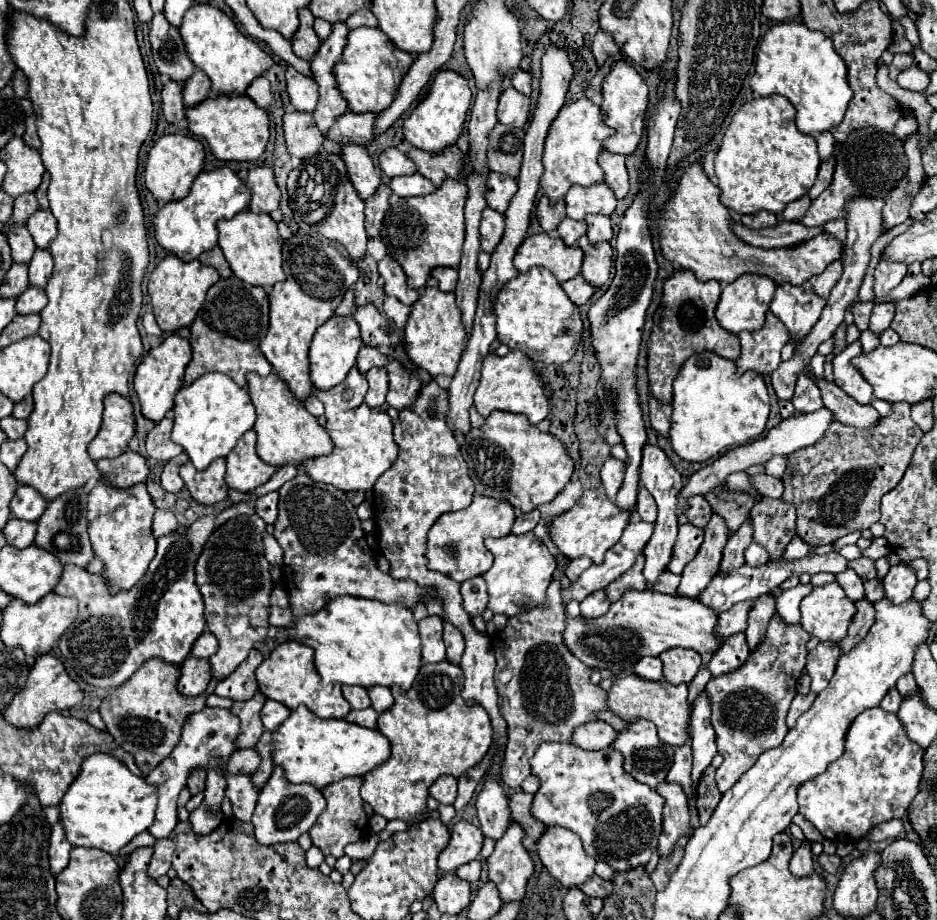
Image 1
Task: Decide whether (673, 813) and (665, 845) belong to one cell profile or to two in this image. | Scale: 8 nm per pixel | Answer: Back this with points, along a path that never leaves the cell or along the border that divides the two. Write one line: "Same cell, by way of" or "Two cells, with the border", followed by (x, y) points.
Same cell, by way of (669, 842)

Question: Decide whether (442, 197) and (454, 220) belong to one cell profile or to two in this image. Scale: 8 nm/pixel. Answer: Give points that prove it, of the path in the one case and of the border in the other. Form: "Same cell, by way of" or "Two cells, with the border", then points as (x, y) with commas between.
Same cell, by way of (444, 210)

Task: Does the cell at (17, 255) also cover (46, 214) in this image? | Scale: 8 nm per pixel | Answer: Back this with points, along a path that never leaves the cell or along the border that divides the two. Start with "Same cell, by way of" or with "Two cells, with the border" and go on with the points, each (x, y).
Two cells, with the border (26, 224), (26, 227), (28, 228), (28, 231), (30, 231), (34, 243), (37, 245), (37, 248)

